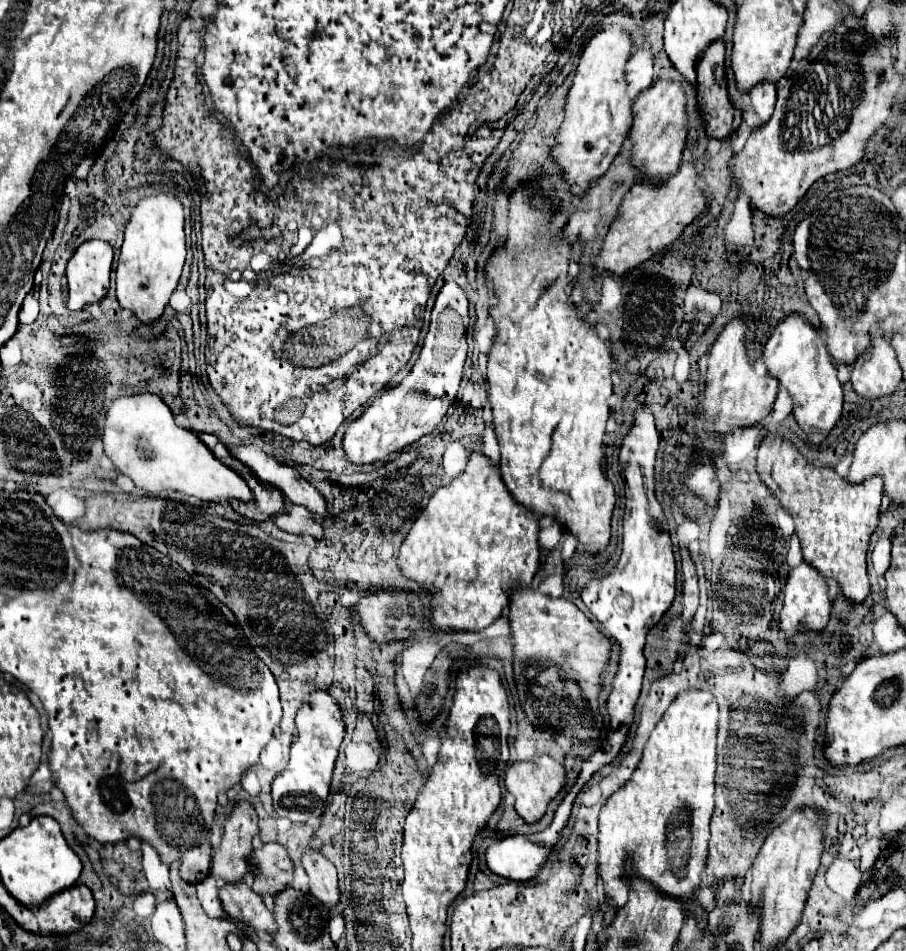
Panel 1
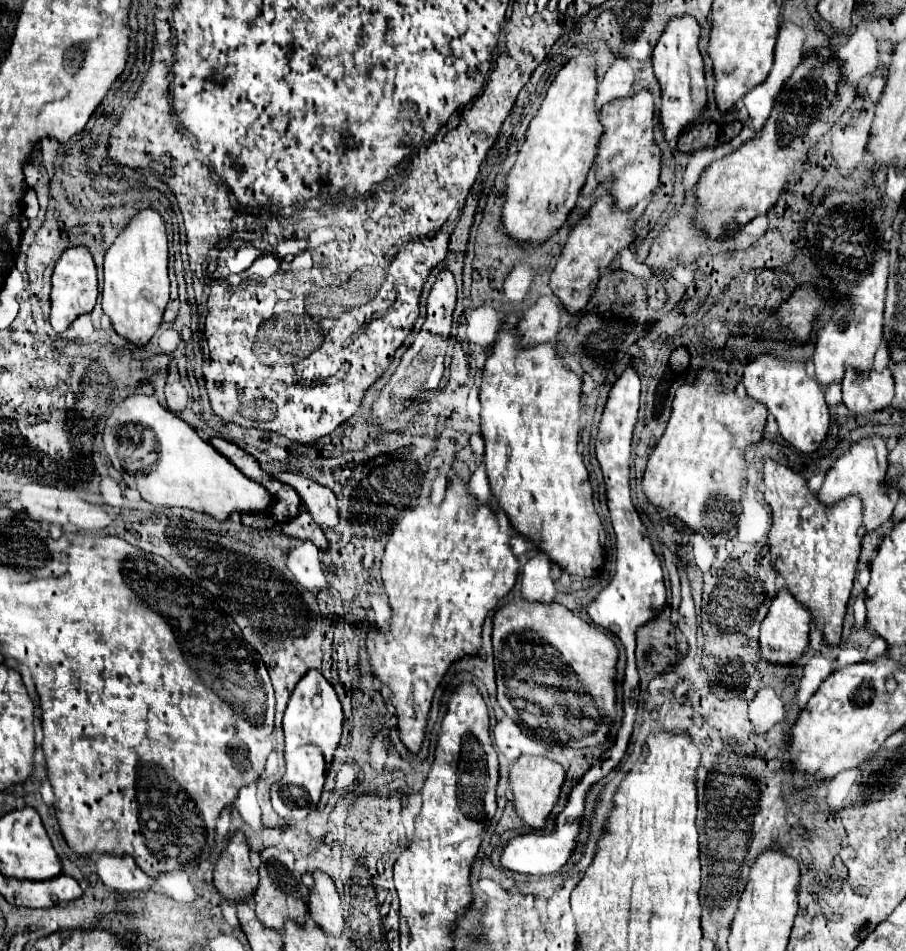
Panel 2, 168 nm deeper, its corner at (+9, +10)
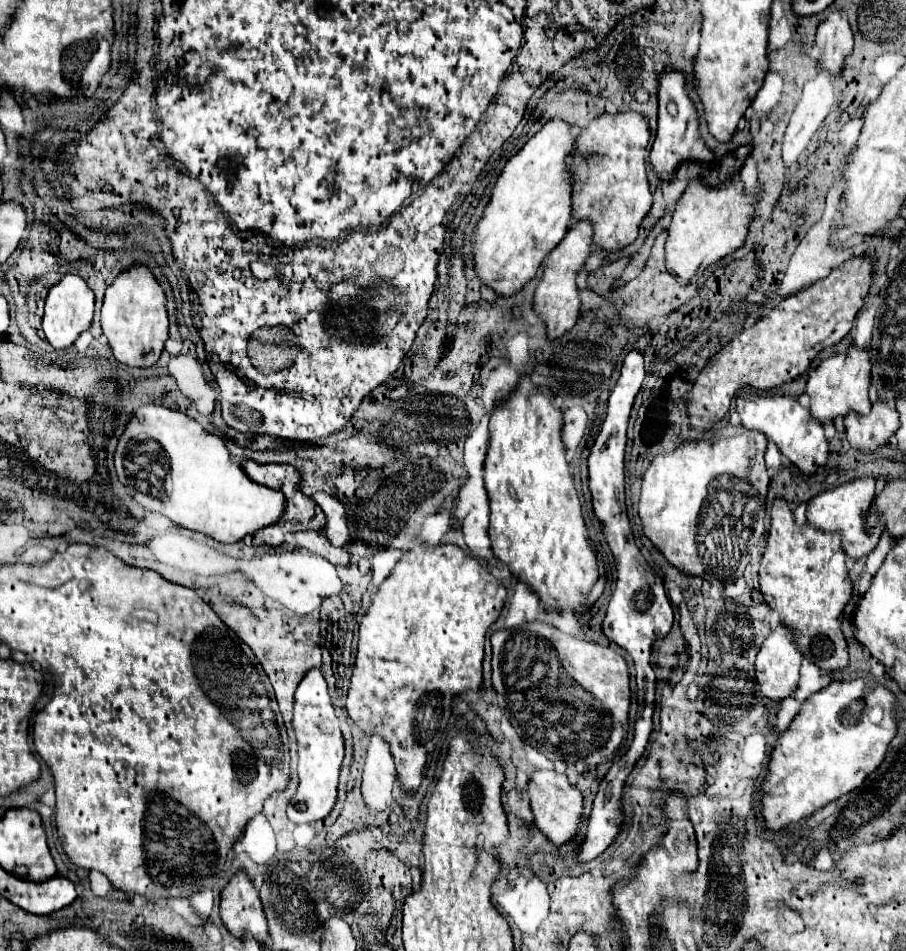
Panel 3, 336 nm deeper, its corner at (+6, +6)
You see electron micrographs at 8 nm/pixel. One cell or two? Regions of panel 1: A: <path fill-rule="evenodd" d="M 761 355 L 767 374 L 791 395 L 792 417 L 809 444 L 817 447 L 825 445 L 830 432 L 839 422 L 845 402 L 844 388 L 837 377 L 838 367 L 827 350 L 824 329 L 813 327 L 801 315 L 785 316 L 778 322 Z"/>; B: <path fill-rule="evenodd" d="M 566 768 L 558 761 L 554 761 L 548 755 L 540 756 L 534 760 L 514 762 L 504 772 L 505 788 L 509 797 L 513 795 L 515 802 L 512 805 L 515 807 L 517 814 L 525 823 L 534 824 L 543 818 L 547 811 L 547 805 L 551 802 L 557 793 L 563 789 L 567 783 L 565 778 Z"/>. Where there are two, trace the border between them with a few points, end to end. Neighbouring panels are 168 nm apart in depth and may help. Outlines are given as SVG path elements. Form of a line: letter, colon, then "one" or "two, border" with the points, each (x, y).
A: one
B: one

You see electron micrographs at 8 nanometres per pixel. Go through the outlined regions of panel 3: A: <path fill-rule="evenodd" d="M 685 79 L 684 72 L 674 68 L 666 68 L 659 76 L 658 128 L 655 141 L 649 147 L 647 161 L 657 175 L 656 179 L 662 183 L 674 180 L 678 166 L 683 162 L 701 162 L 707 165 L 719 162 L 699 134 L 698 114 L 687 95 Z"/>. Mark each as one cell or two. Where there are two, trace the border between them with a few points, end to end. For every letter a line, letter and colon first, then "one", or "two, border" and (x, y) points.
A: one

